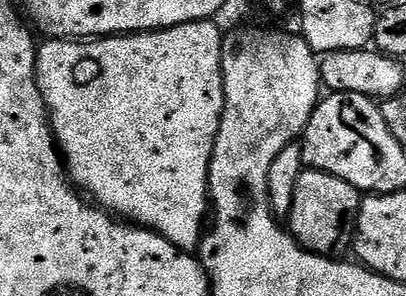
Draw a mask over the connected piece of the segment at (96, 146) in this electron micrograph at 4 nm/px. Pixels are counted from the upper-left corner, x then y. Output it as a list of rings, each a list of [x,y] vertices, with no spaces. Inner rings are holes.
[[[212,20],[187,22],[165,30],[149,30],[138,34],[122,34],[95,40],[48,40],[39,47],[36,55],[36,83],[48,107],[52,134],[56,138],[69,178],[77,191],[83,192],[95,205],[127,220],[145,227],[170,240],[179,250],[189,252],[199,247],[206,229],[206,215],[210,210],[208,196],[208,173],[216,137],[220,131],[220,118],[224,115],[224,73],[220,63],[224,34]]]

